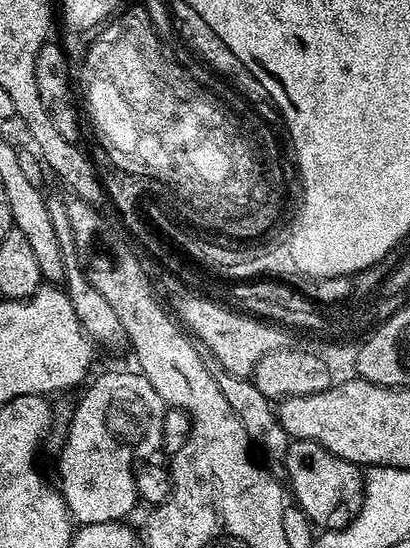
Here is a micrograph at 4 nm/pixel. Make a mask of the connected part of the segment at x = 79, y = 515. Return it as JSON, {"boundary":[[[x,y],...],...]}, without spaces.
{"boundary":[[[138,370],[107,371],[104,375],[99,375],[95,380],[93,379],[90,380],[90,383],[92,383],[91,388],[87,391],[87,396],[80,401],[79,408],[71,415],[71,424],[67,427],[67,440],[64,441],[63,452],[59,455],[59,480],[57,480],[57,486],[63,492],[63,500],[67,510],[71,513],[72,520],[79,525],[85,523],[117,523],[128,518],[126,515],[134,509],[135,503],[140,502],[137,485],[135,484],[137,464],[160,454],[163,446],[163,422],[165,421],[165,413],[169,409],[167,404],[163,402],[163,398],[157,393],[157,389],[153,389],[153,385],[149,385],[149,381]]]}

